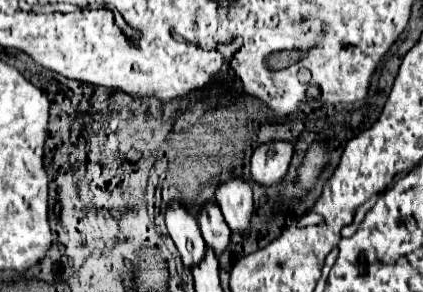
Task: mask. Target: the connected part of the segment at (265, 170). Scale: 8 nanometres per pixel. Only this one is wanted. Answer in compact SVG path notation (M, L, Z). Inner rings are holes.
M269 141L269 143L259 145L251 157L253 179L263 187L281 183L281 179L287 173L287 167L291 163L291 155L293 155L293 145L289 141ZM269 149L277 151L275 157L271 157L271 159L267 157Z

